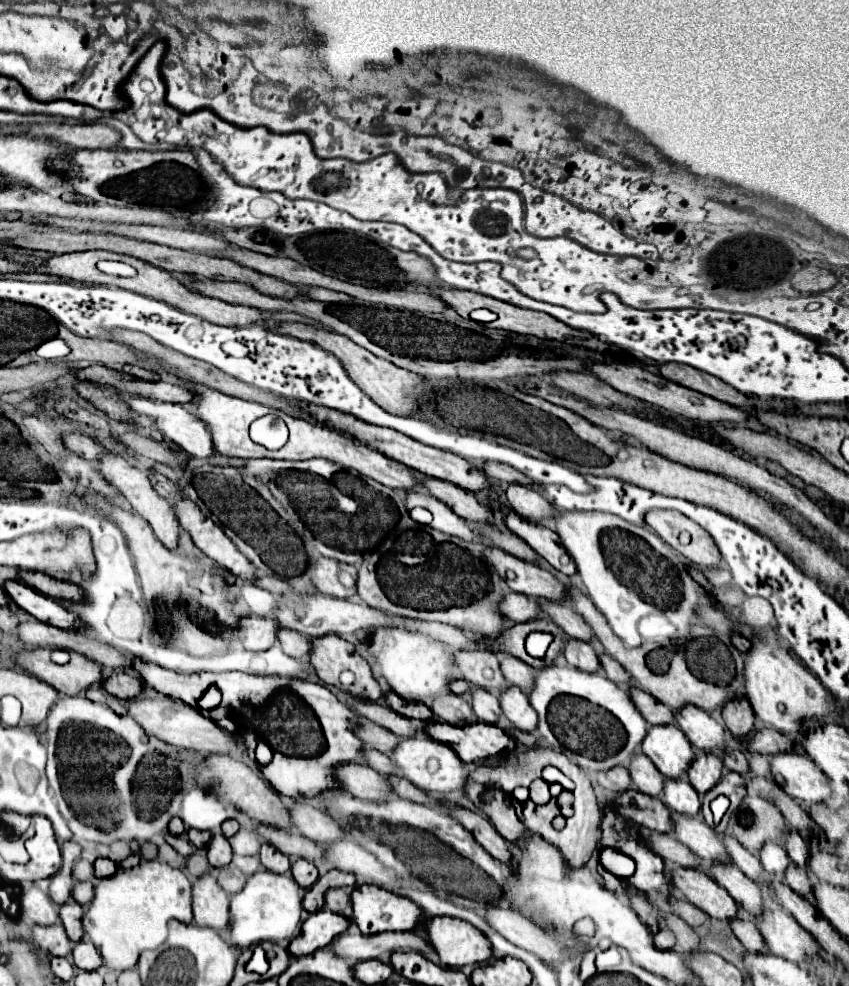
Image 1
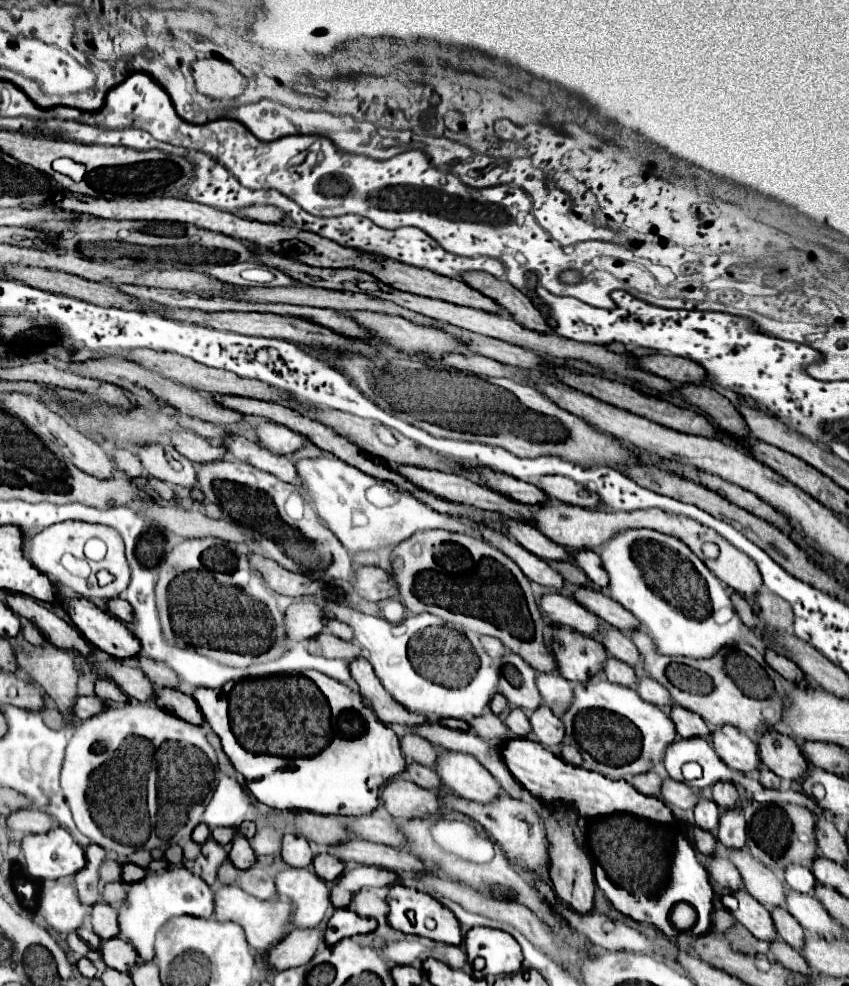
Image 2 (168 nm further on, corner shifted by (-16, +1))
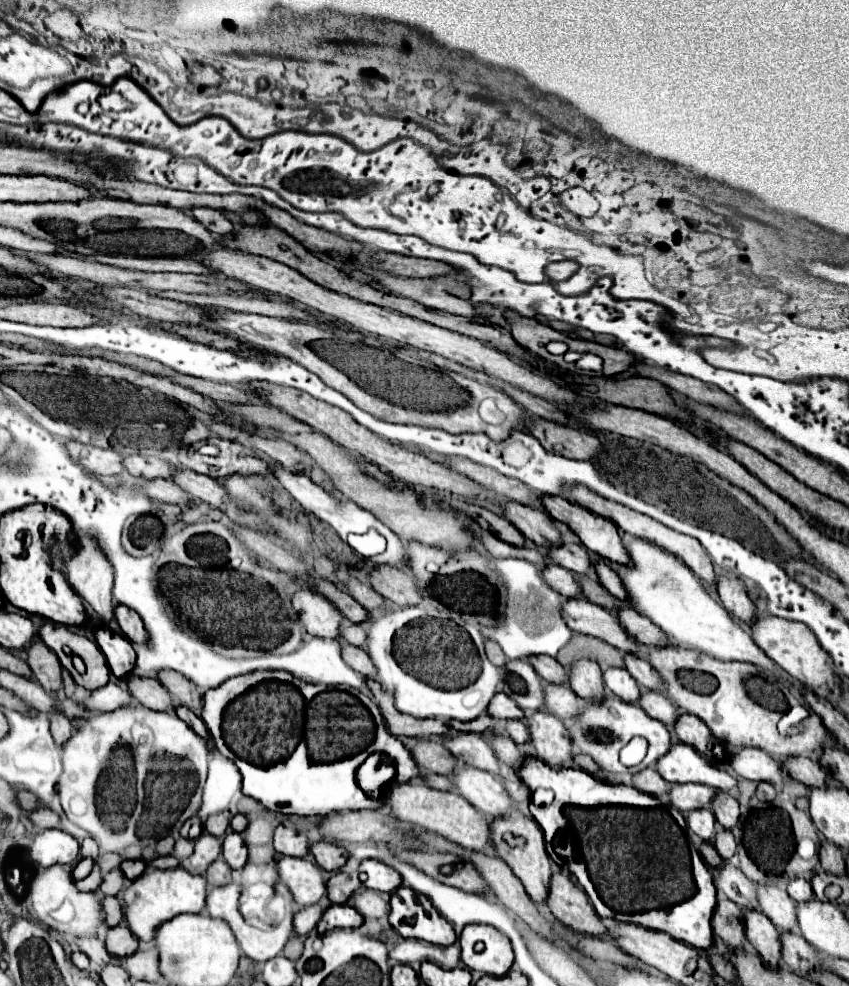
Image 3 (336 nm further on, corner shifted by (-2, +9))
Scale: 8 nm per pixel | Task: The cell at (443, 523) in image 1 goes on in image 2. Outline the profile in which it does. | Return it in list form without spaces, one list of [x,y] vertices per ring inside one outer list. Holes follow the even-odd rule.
[[[472,523],[472,525],[482,533],[482,537],[488,543],[492,543],[500,551],[504,551],[512,561],[516,561],[518,567],[524,571],[524,575],[530,581],[540,583],[544,587],[552,587],[556,591],[562,591],[566,587],[566,581],[562,579],[562,575],[552,565],[548,565],[548,561],[542,561],[540,557],[528,553],[522,545],[514,543],[512,539],[502,535],[498,529],[492,529],[492,527],[486,527],[486,525],[478,525],[478,523]]]

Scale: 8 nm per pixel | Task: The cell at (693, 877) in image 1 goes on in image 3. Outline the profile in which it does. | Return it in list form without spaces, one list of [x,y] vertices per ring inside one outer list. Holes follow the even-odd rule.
[[[744,911],[742,915],[746,939],[752,943],[752,947],[760,953],[764,963],[770,967],[778,965],[780,959],[780,941],[778,941],[778,931],[770,923],[770,919],[762,911]]]

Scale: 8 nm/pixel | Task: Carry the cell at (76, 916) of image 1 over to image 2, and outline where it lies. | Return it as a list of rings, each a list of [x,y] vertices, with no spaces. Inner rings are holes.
[[[96,903],[92,909],[92,925],[100,939],[112,939],[120,933],[118,911],[108,903]]]

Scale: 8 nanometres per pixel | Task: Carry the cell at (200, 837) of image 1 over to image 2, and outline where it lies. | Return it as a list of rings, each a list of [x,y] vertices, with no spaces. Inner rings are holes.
[[[218,827],[218,829],[212,831],[212,839],[218,841],[220,845],[226,845],[226,843],[230,843],[234,839],[236,833],[238,833],[236,827]]]

